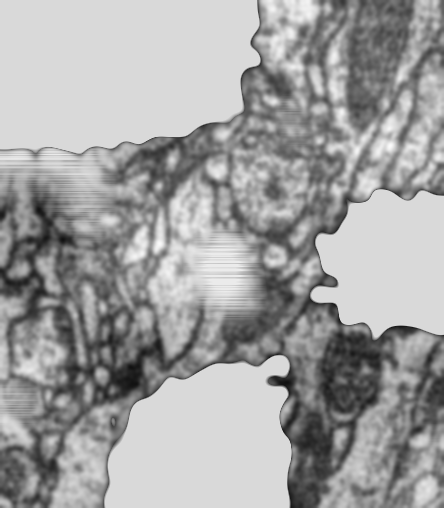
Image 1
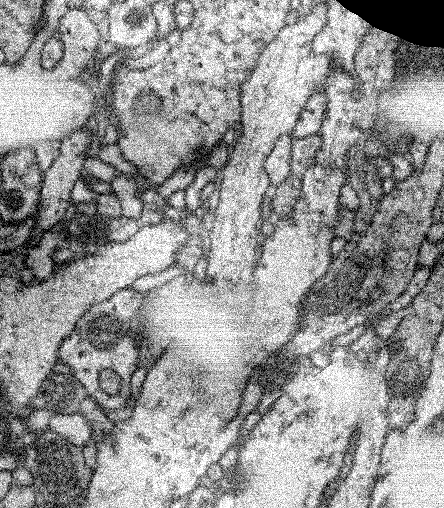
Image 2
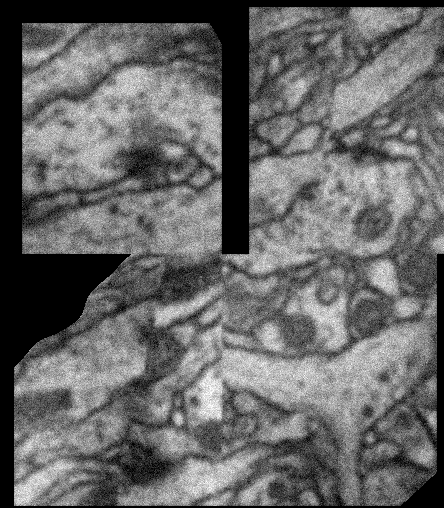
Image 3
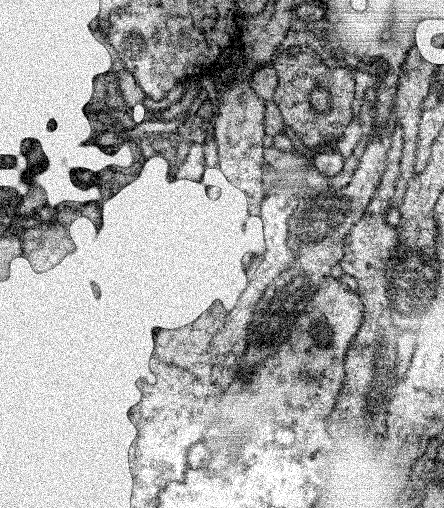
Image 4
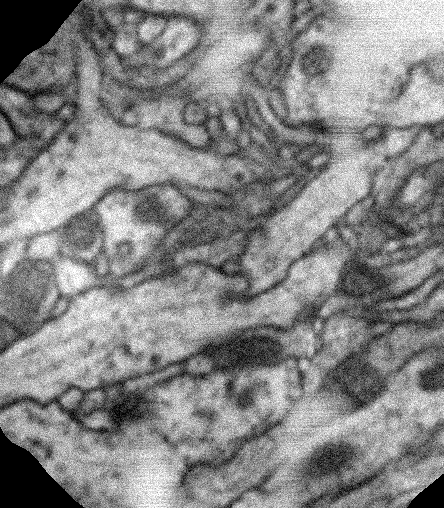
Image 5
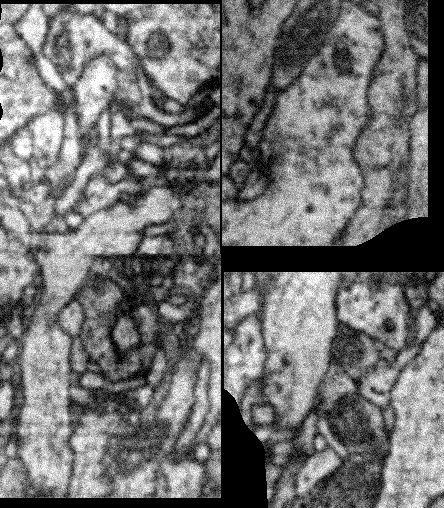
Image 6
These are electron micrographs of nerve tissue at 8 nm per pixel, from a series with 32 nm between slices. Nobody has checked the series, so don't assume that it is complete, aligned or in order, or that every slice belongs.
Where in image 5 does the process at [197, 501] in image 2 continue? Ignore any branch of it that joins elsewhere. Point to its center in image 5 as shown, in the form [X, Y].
[94, 401]

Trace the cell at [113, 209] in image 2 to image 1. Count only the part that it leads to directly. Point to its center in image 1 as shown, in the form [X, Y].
[82, 225]

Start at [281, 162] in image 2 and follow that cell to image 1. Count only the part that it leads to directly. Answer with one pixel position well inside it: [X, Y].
[217, 167]

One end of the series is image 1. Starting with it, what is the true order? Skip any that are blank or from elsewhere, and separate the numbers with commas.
1, 4, 6, 5, 3, 2

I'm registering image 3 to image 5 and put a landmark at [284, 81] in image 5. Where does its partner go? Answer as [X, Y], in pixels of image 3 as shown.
[407, 204]

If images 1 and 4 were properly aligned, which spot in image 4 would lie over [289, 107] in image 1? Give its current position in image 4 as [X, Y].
[328, 16]

